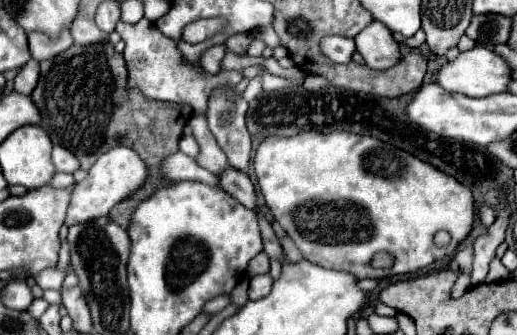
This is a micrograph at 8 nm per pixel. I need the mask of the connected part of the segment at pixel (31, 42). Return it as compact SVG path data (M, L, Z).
M68 29L62 31L62 35L52 41L50 37L46 37L44 33L30 33L28 35L28 47L30 47L30 55L36 61L44 61L50 57L56 57L58 53L66 51L72 45L72 35Z

